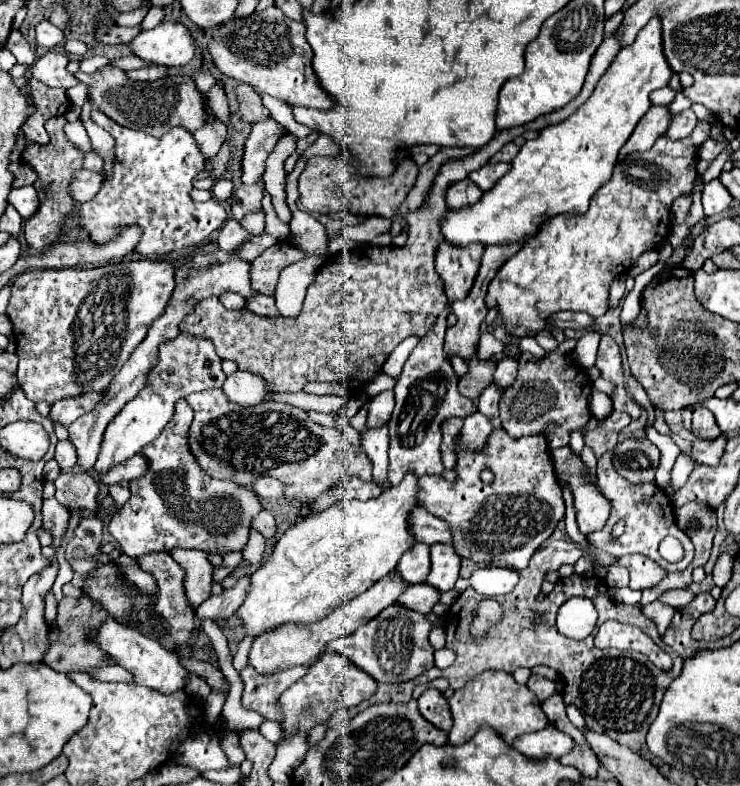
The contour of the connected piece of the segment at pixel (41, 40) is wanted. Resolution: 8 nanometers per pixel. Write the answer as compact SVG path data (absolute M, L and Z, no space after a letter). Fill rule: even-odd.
M40 21L36 25L36 43L38 45L52 49L52 47L60 45L62 39L64 39L64 33L58 27L54 27L50 21Z

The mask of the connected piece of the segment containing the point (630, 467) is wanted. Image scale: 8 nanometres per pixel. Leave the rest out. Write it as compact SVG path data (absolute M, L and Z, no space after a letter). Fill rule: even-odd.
M646 437L626 439L616 445L614 453L614 465L624 479L632 483L652 481L660 463L660 449Z

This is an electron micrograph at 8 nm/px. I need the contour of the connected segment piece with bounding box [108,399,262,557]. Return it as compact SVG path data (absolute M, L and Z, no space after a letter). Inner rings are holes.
M180 399L176 403L174 419L164 427L162 435L144 447L144 457L150 459L150 471L130 481L132 497L110 519L110 533L130 557L140 557L154 551L170 549L204 549L208 553L242 551L250 519L262 509L252 489L240 487L232 481L220 481L206 475L194 461L188 449L188 429L194 411Z

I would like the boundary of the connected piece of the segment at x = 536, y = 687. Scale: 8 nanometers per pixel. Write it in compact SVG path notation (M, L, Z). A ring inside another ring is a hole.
M532 675L528 679L528 689L540 699L540 701L546 701L548 697L552 697L556 693L556 681L550 681L542 675Z

